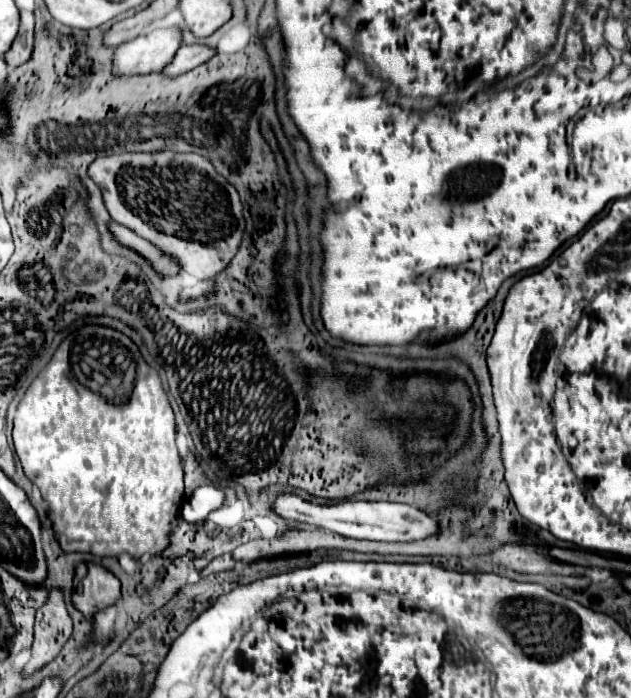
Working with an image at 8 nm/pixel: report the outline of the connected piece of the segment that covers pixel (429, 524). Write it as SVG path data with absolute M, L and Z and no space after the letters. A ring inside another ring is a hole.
M277 493L271 501L271 511L291 523L309 525L307 529L329 529L343 537L371 539L371 541L415 541L425 539L437 531L433 517L425 515L421 509L405 503L383 503L383 501L339 501L333 505L317 505L301 499L295 493Z

